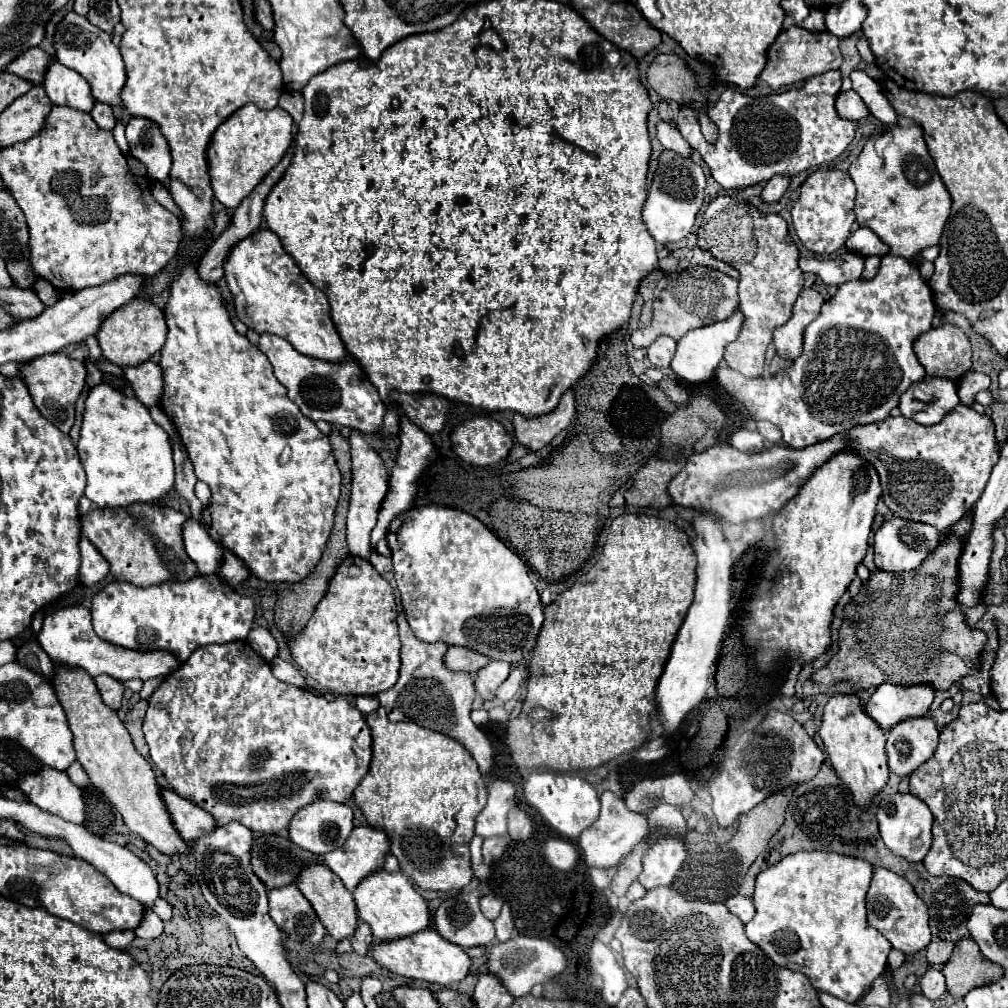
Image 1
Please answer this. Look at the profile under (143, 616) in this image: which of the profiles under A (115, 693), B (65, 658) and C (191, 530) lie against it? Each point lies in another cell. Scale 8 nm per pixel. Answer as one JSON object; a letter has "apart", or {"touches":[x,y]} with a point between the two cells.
{"A":"apart","B":{"touches":[128,648]},"C":{"touches":[208,574]}}

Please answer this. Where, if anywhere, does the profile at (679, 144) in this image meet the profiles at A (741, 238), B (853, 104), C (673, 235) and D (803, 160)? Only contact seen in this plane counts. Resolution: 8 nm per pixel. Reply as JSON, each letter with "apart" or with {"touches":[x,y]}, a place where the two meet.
{"A":"apart","B":"apart","C":{"touches":[677,152]},"D":{"touches":[683,137]}}

